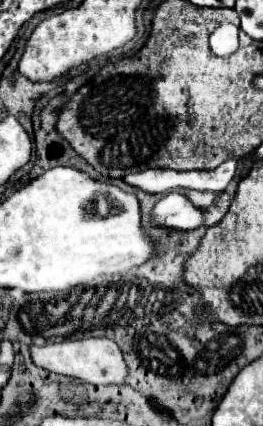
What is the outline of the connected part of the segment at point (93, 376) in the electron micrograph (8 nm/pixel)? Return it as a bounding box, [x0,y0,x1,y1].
[31,338,127,386]

